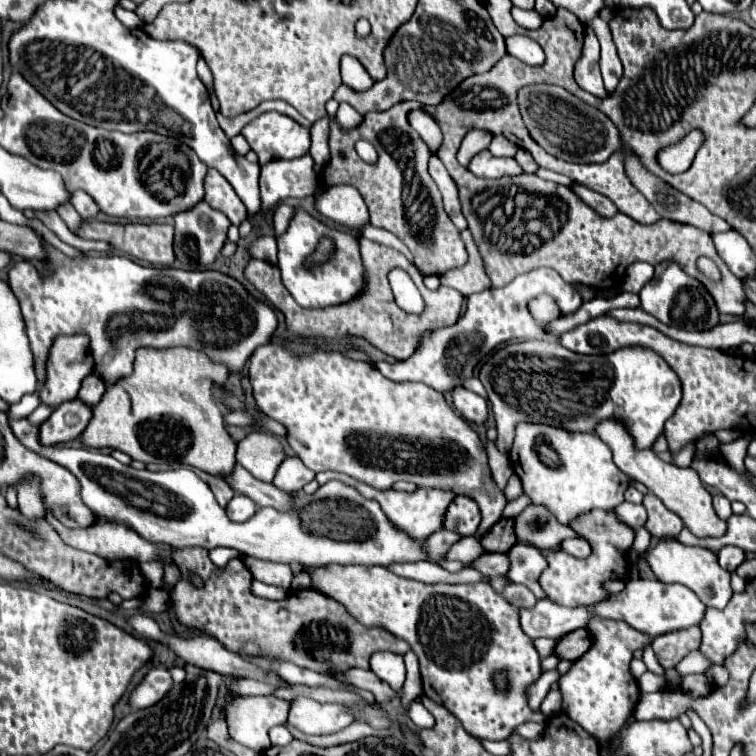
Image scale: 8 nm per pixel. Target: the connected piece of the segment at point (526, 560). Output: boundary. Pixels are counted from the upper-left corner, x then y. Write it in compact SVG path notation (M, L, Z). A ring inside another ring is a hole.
M517 543L509 551L509 557L511 557L511 569L507 573L509 581L527 585L535 593L535 597L539 597L539 599L547 597L545 591L539 585L539 577L541 577L543 569L547 567L547 561L539 553L539 549L531 547L531 545Z

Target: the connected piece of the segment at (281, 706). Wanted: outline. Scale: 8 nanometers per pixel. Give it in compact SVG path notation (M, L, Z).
M275 695L241 697L229 709L229 733L237 743L253 751L265 751L271 747L269 729L287 721L289 707L291 703L287 699Z

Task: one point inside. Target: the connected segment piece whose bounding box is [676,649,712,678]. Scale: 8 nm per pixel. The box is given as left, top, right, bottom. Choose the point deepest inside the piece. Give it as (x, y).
(695, 662)

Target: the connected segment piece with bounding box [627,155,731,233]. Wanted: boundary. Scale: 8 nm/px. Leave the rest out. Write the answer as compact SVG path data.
M627 155L627 159L629 159L629 161L627 161L627 169L629 169L629 177L631 177L633 185L647 197L647 201L653 205L653 209L659 213L659 217L669 219L669 221L677 221L677 223L685 223L685 225L693 225L693 227L703 229L703 231L707 231L707 233L721 233L721 231L729 231L729 229L731 229L725 219L721 219L721 217L717 217L717 215L711 215L711 211L705 209L701 203L689 199L687 195L683 195L681 191L677 191L677 189L673 189L671 185L663 183L661 179L651 177L651 173L647 173L647 171L643 169L643 165L637 161L637 157Z

